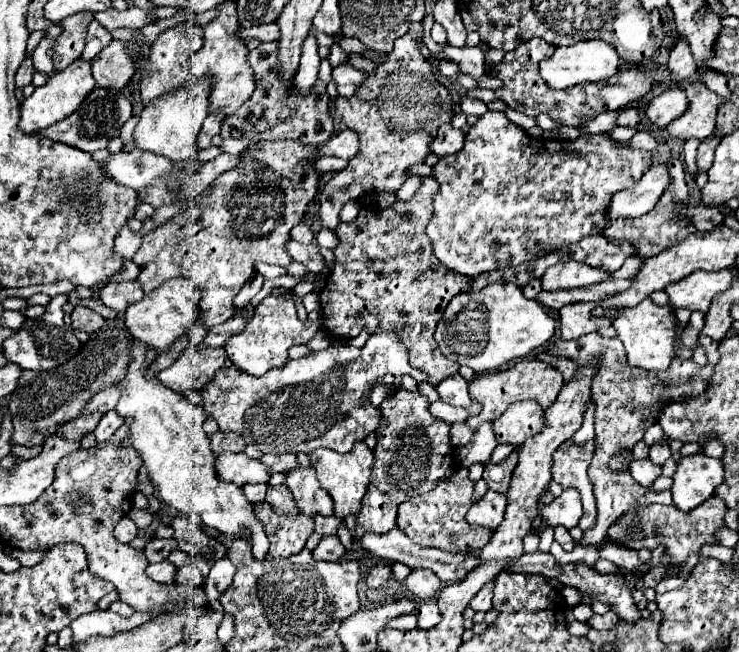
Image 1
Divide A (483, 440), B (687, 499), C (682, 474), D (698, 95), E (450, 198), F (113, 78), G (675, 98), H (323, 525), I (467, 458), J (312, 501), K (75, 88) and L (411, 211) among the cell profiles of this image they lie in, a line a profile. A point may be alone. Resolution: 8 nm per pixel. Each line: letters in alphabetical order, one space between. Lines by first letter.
A I
B C
D
E
F
G
H
J
K
L

